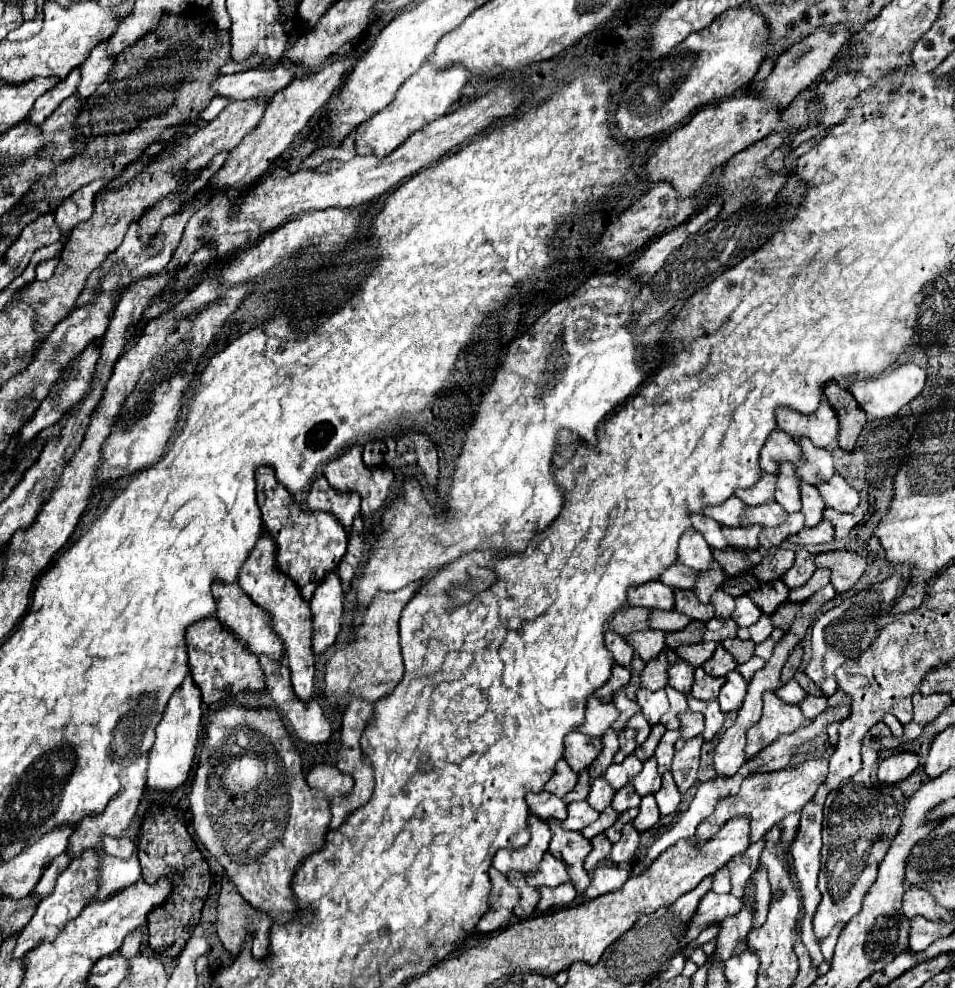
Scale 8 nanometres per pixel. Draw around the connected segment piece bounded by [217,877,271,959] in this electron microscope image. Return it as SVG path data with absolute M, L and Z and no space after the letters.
M225 877L223 879L223 887L221 887L221 895L217 901L217 935L223 943L223 947L237 955L243 947L243 941L249 933L255 933L255 943L253 943L253 955L257 959L265 959L267 957L267 949L269 949L269 929L271 929L271 917L265 915L263 911L253 909L235 889L235 885Z

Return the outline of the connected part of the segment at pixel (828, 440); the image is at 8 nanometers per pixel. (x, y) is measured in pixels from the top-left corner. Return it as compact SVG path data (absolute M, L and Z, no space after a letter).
M823 397L817 411L811 415L801 415L795 409L779 407L775 411L777 427L791 437L809 437L813 445L833 449L837 447L837 417L829 401Z

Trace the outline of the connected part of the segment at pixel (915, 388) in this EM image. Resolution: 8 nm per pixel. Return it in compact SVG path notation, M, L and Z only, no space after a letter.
M915 365L895 367L873 379L855 381L849 385L859 407L873 417L891 417L925 387L925 371Z

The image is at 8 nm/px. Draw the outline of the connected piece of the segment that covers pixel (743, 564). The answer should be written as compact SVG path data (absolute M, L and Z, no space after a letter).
M727 547L727 549L715 549L713 557L721 565L727 577L735 577L751 569L753 565L757 565L761 559L761 553L759 551L737 551L733 547Z

